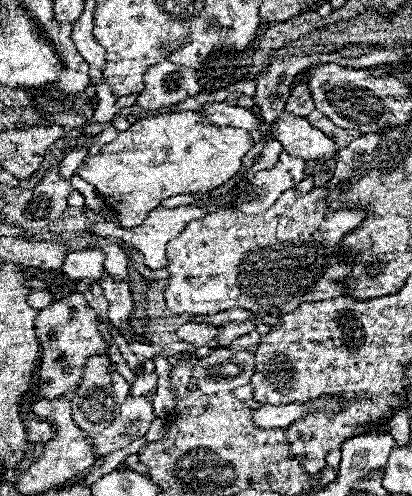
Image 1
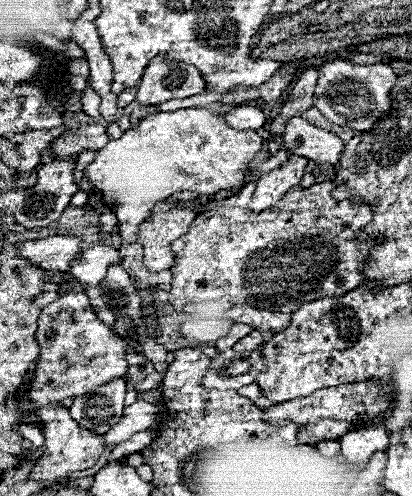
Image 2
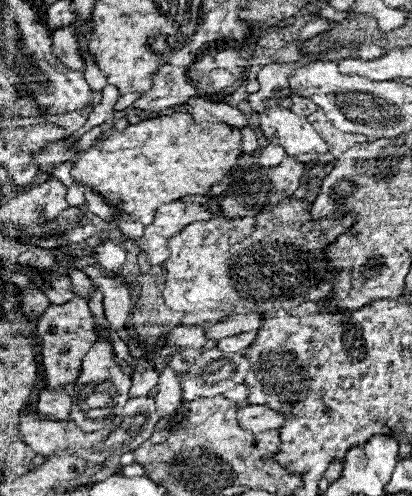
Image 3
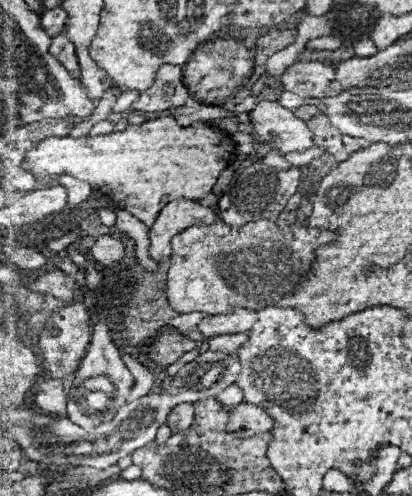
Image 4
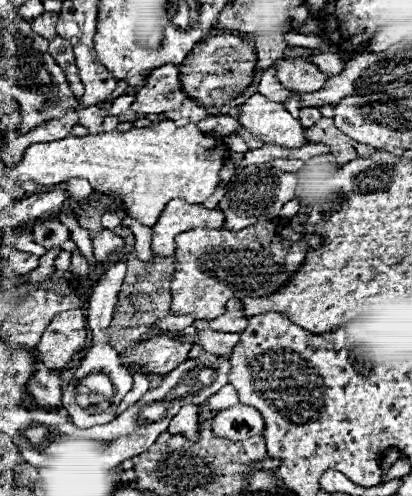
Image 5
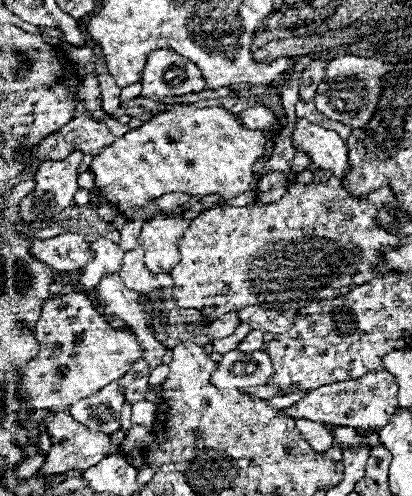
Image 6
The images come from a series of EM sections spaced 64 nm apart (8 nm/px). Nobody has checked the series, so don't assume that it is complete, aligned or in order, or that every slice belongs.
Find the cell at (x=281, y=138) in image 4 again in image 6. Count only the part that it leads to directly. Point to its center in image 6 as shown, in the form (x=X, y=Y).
(x=326, y=147)

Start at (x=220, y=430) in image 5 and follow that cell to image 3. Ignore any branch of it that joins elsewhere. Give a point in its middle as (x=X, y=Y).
(x=256, y=419)

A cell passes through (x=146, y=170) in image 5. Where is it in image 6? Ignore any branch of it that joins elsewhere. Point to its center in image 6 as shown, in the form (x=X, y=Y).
(x=199, y=151)

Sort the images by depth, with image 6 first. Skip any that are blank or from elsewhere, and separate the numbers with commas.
6, 2, 1, 3, 4, 5

